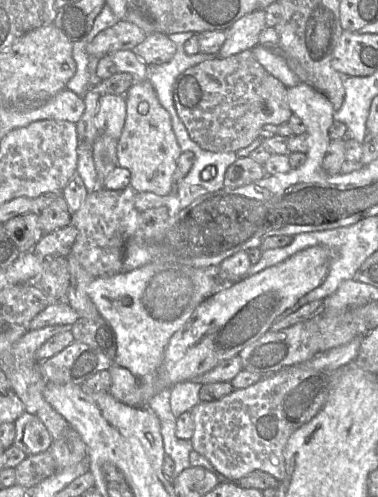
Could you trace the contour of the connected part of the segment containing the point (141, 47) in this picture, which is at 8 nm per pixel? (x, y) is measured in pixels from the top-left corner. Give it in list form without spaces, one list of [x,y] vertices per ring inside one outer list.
[[[161,32],[148,34],[132,51],[147,65],[169,62],[176,53],[176,44]]]

